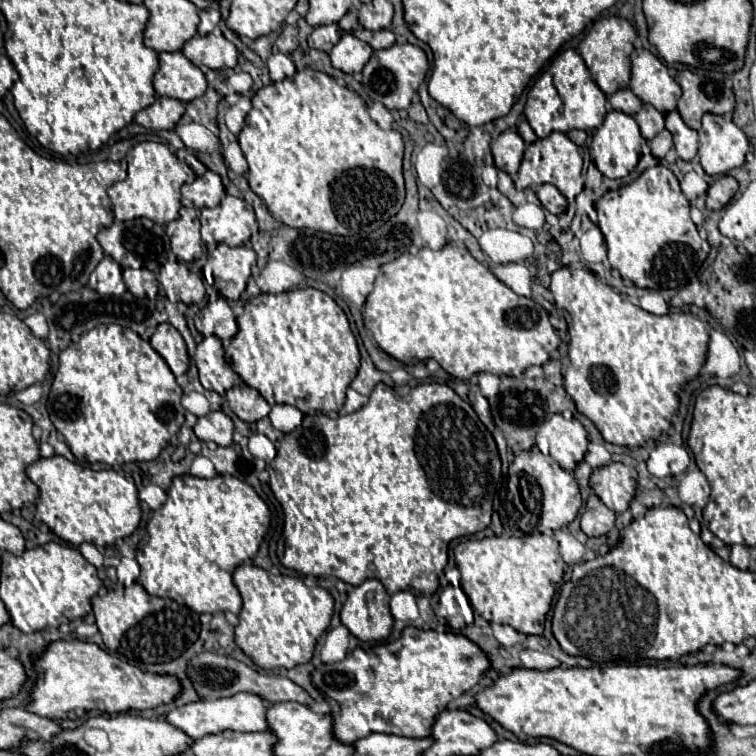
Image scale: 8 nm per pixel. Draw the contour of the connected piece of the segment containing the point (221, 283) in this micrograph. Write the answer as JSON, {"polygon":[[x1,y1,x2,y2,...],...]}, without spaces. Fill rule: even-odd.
{"polygon":[[217,244,217,248,208,254,203,279,223,298,237,300,246,289,251,266,256,260,256,253,249,246,231,248,227,244]]}

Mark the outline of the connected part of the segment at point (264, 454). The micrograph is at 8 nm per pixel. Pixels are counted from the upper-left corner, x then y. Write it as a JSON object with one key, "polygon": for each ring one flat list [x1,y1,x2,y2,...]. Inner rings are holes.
{"polygon":[[253,434,249,436,249,452,255,458,261,458,265,462,271,462,275,458,275,446,265,434]]}

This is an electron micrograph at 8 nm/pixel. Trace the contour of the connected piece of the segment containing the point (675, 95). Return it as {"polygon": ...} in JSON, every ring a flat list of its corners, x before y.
{"polygon":[[645,48,633,50,631,64,631,92,663,114,675,110,681,98,681,86,669,76,667,66]]}

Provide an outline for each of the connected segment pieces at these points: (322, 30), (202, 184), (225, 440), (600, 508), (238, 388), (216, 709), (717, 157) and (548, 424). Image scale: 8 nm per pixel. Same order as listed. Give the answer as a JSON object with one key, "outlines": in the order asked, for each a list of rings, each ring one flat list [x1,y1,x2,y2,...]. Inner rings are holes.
{"outlines":[[[339,24,317,26,317,28,313,30,313,34,309,36,307,43,311,49,331,52,331,48,339,42,341,34,343,34,343,30,339,28]],[[205,172,181,188,181,204,191,208,215,208,225,196,225,186,215,172]],[[211,412,203,418,197,420,197,424,193,426,195,436,203,442,217,442,219,446,231,446,233,440,233,420,225,414,225,412]],[[595,494,589,496,581,516,581,530,591,536,603,536,615,526,615,512,611,512]],[[239,382,239,384,235,384,235,388,227,390,227,402,229,402,231,410,243,422,249,422,249,424,265,418,271,410,267,400,253,388,249,388,245,382]],[[235,694,231,698,223,700,205,700,205,702,191,702,185,706,179,706,167,714,167,720,181,728,185,734,189,734,193,740,199,740,199,736,219,734,223,730,235,730,235,732,269,732,267,722,267,700,255,694]],[[717,114,703,116,703,128,699,130,699,162,707,174,717,176,743,166,747,152,749,152,749,140,745,132,737,128,729,116,717,116]],[[553,414,549,420,545,420,545,422,541,424,541,428,539,428,539,432,537,432,537,438,539,438,541,430,547,432,547,438,549,438,549,454,551,454,551,458,553,458,563,470,573,472,575,466,583,460,583,456,585,456,585,452,587,452,587,444,589,444,587,432,585,432,585,428,581,426,581,422,575,420,575,418,565,420,561,414]]]}

